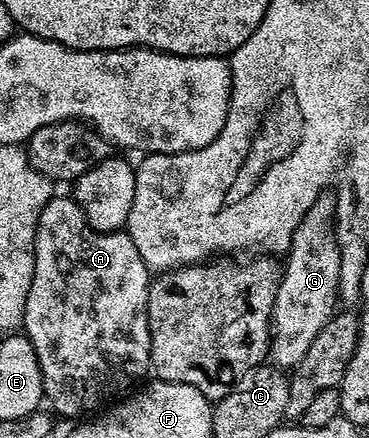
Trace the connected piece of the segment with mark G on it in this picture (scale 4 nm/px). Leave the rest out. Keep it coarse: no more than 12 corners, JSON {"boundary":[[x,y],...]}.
{"boundary":[[334,191],[291,236],[269,360],[296,368],[337,311]]}

